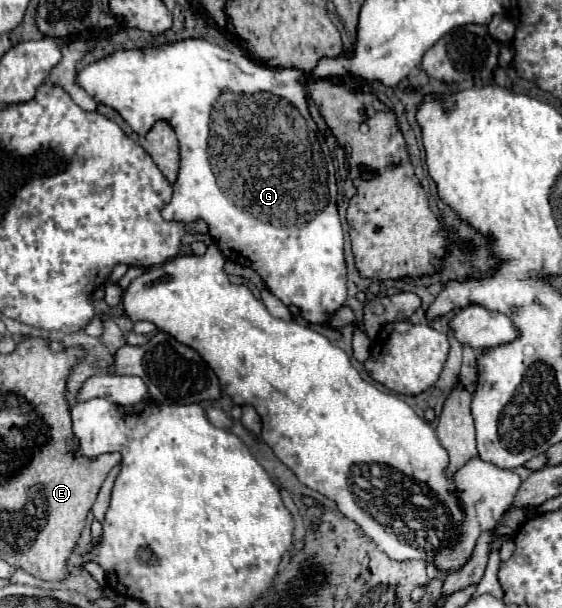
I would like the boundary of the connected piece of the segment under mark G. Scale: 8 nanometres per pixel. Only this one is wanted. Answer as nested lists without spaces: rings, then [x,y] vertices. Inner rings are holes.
[[[181,40],[175,44],[165,44],[165,46],[151,46],[151,48],[133,48],[133,50],[117,50],[107,58],[101,58],[83,70],[77,72],[77,84],[97,102],[111,106],[121,114],[121,118],[137,132],[139,136],[145,136],[149,128],[157,120],[167,120],[177,136],[179,136],[180,168],[177,179],[173,184],[173,198],[171,202],[163,208],[163,218],[165,220],[179,220],[179,222],[195,222],[197,218],[203,218],[209,226],[209,234],[219,246],[219,250],[225,254],[227,260],[233,260],[237,264],[243,264],[247,268],[253,268],[263,282],[267,284],[269,292],[277,296],[285,306],[297,306],[301,310],[301,316],[313,324],[327,324],[327,318],[337,312],[337,308],[343,306],[347,298],[347,264],[343,256],[343,228],[339,222],[337,206],[337,179],[335,167],[329,148],[325,144],[325,138],[317,132],[315,122],[309,116],[307,110],[307,90],[305,90],[305,76],[299,70],[283,70],[283,68],[267,68],[255,64],[247,54],[233,54],[217,44],[211,44],[207,40]],[[259,92],[269,92],[273,96],[279,96],[283,100],[275,98],[259,98]]]

